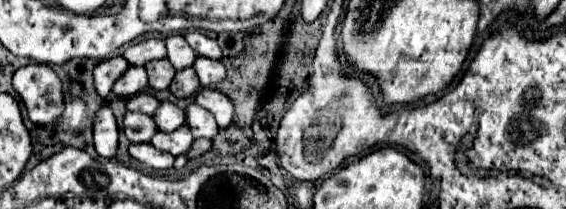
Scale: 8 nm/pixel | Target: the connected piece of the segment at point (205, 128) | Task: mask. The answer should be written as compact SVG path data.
M192 103L186 109L186 125L190 127L194 137L206 137L206 139L214 139L220 131L220 127L216 125L212 113L208 113L206 109L202 109L200 105Z

